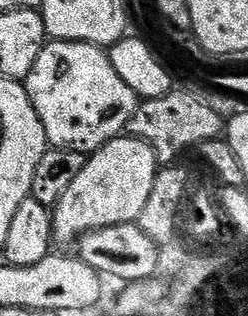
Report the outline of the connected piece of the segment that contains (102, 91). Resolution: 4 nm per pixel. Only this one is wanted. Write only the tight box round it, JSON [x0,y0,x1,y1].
[25,40,140,154]

